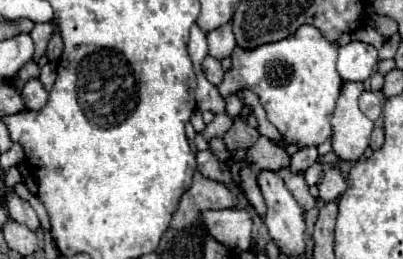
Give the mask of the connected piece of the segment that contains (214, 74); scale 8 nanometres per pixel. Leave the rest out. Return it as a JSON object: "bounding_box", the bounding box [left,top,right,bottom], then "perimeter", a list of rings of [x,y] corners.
{"bounding_box":[202,56,224,86],"perimeter":[[[206,56],[204,62],[202,62],[202,72],[204,72],[204,76],[208,78],[210,84],[218,86],[218,84],[222,82],[224,70],[222,70],[222,66],[220,66],[220,60],[216,60],[216,58],[212,58],[212,56]]]}

